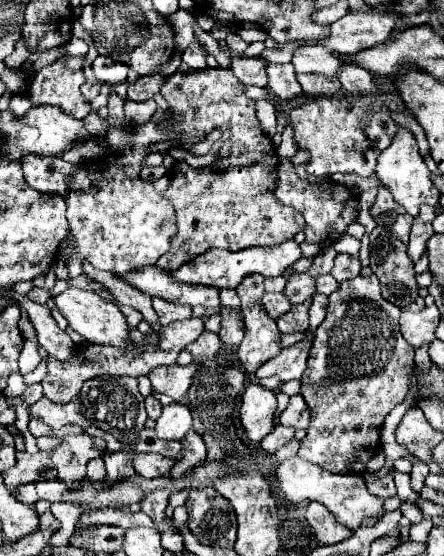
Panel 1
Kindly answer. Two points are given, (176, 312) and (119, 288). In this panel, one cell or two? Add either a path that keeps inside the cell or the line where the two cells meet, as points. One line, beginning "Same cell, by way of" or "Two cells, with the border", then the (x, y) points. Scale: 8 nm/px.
Two cells, with the border (152, 298), (152, 306), (153, 309), (156, 311), (156, 316), (158, 316), (160, 326)

